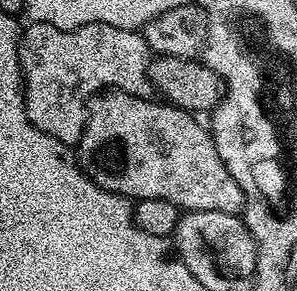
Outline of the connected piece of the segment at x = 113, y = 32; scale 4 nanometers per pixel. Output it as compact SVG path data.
M30 23L21 30L18 39L18 65L22 69L22 92L26 99L26 114L44 135L60 139L60 143L74 147L82 138L82 127L86 123L88 102L99 91L113 87L115 90L146 97L152 86L148 76L148 66L152 54L141 32L121 29L108 23L88 23L69 29L57 29L51 25Z

